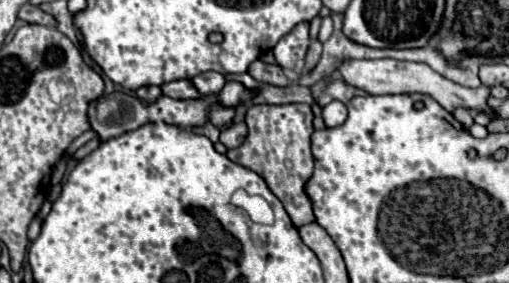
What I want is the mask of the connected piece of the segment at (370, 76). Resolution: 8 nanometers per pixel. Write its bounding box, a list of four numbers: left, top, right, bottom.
[339,59,490,111]

